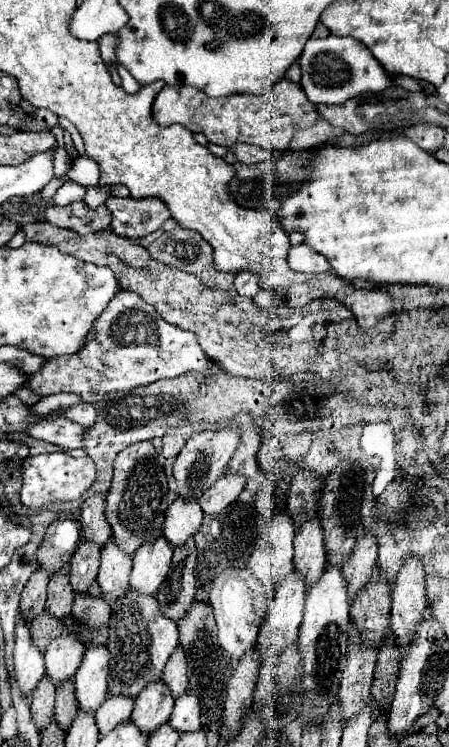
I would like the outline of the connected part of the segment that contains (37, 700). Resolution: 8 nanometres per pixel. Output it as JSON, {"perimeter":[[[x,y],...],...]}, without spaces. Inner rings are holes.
{"perimeter":[[[43,677],[31,699],[33,699],[31,701],[31,717],[33,717],[35,725],[39,727],[39,731],[43,731],[51,723],[51,719],[53,719],[55,685],[49,683],[47,677]]]}

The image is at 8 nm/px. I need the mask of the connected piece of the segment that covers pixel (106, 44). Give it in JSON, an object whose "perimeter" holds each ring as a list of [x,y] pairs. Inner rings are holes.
{"perimeter":[[[105,35],[105,37],[101,37],[101,39],[99,39],[99,49],[101,49],[103,61],[107,63],[107,69],[109,69],[111,65],[119,63],[119,61],[117,61],[117,53],[115,53],[115,49],[117,49],[117,37],[115,37],[115,35]]]}

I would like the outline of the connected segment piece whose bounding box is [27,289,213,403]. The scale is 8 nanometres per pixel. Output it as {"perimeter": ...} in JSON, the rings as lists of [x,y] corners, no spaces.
{"perimeter":[[[119,291],[103,315],[97,321],[95,331],[87,337],[85,347],[75,353],[75,355],[63,355],[63,357],[51,357],[45,361],[41,371],[33,373],[29,377],[29,389],[39,395],[53,395],[59,391],[73,391],[83,397],[83,401],[97,403],[103,399],[105,393],[115,393],[115,391],[131,391],[133,387],[143,387],[149,383],[155,383],[159,379],[169,379],[169,377],[179,377],[183,373],[191,371],[205,371],[213,361],[205,355],[201,345],[197,343],[197,335],[193,335],[187,329],[181,329],[177,325],[167,323],[161,319],[155,307],[145,303],[137,293],[133,291]]]}

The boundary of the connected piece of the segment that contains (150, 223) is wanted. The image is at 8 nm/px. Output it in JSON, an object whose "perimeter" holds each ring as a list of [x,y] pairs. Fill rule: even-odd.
{"perimeter":[[[111,197],[107,201],[107,207],[113,215],[113,233],[129,239],[145,237],[157,231],[169,219],[169,211],[161,199]]]}

